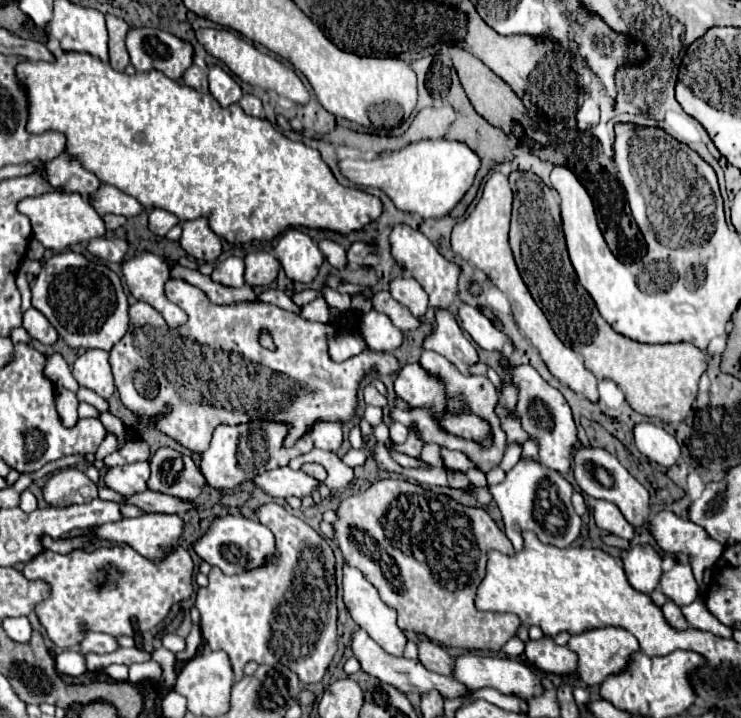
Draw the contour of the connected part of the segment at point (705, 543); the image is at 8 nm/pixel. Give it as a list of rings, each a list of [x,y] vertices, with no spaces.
[[[661,510],[661,512],[657,512],[657,514],[651,518],[651,534],[653,534],[653,538],[657,540],[657,544],[659,544],[665,552],[671,552],[671,554],[679,554],[679,552],[681,552],[681,554],[685,554],[685,556],[691,560],[695,580],[697,580],[697,584],[699,584],[699,590],[703,592],[703,590],[707,588],[705,582],[703,582],[703,572],[705,572],[707,568],[713,568],[713,566],[715,566],[715,562],[719,560],[719,556],[721,556],[721,552],[723,552],[723,546],[721,546],[717,540],[713,540],[701,526],[697,526],[697,524],[693,524],[691,520],[681,518],[681,516],[677,516],[677,514],[669,512],[669,510]]]

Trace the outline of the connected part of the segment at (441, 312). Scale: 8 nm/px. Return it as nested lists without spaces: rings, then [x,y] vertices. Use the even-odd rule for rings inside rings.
[[[435,308],[435,318],[437,318],[437,328],[433,334],[429,334],[423,342],[427,350],[435,350],[437,354],[445,356],[449,362],[457,366],[459,372],[469,374],[467,366],[479,362],[477,350],[473,344],[463,336],[457,320],[453,314],[445,308]]]

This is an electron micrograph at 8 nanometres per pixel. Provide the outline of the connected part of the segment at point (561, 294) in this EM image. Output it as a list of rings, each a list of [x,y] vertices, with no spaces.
[[[511,172],[513,216],[509,244],[533,300],[551,322],[557,338],[579,352],[585,368],[597,378],[613,380],[625,394],[629,406],[643,416],[659,416],[665,422],[687,418],[701,374],[707,368],[707,356],[697,346],[679,344],[639,344],[617,334],[597,312],[591,296],[577,284],[575,270],[569,262],[559,216],[559,194],[533,172]]]

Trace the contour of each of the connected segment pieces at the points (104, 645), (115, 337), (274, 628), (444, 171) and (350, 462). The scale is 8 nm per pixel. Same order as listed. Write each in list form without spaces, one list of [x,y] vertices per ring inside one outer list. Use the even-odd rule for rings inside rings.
[[[87,632],[85,640],[79,644],[81,652],[95,652],[95,654],[107,654],[119,650],[117,638],[101,632]]]
[[[71,250],[45,260],[31,286],[31,304],[57,328],[71,348],[111,350],[129,328],[129,304],[121,278],[105,264]]]
[[[277,504],[261,506],[257,510],[257,518],[273,532],[277,552],[265,568],[257,568],[241,576],[227,576],[219,568],[213,568],[209,572],[209,584],[205,588],[199,588],[197,592],[197,610],[201,612],[201,636],[211,650],[227,652],[235,680],[241,680],[245,676],[243,668],[247,662],[253,660],[257,664],[269,664],[269,666],[283,664],[299,676],[301,684],[315,684],[325,676],[327,666],[331,664],[337,652],[337,606],[335,606],[337,586],[335,586],[335,574],[331,572],[333,550],[307,522],[303,522],[301,518],[293,516],[291,512],[287,512]],[[299,564],[305,564],[307,568],[309,566],[319,568],[317,572],[321,572],[323,580],[319,582],[315,570],[311,570],[311,588],[293,588],[293,576]]]
[[[419,140],[401,150],[379,154],[373,160],[343,158],[337,162],[341,174],[357,186],[383,190],[393,204],[403,212],[417,212],[423,218],[441,218],[463,198],[479,170],[479,160],[473,150],[457,140]]]
[[[364,444],[363,448],[359,450],[351,448],[351,450],[343,456],[342,460],[349,467],[355,468],[356,466],[364,464],[365,460],[367,460],[368,453],[369,451]]]

